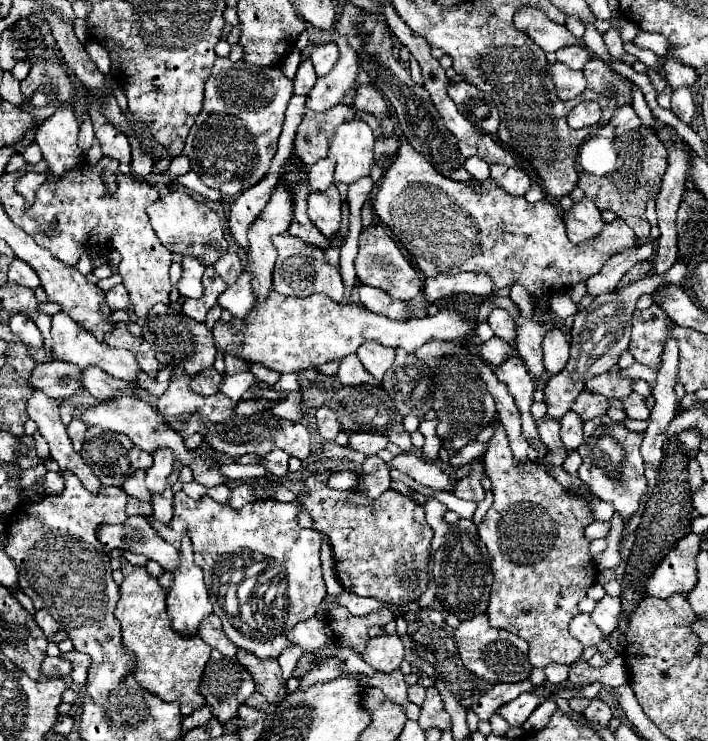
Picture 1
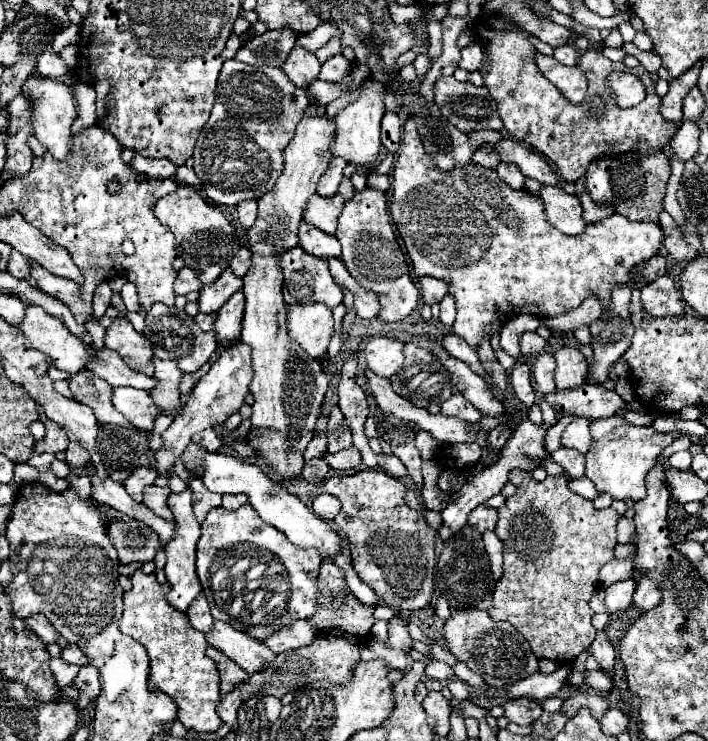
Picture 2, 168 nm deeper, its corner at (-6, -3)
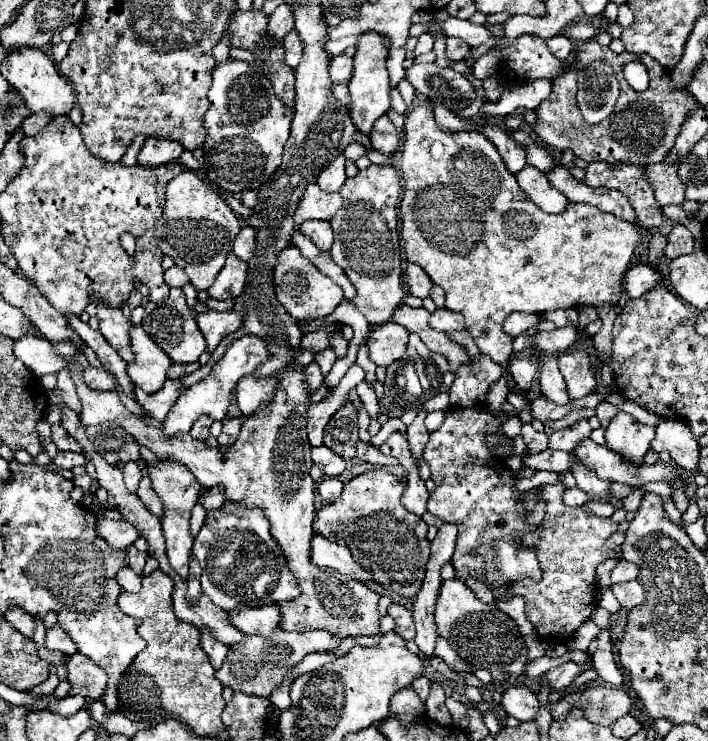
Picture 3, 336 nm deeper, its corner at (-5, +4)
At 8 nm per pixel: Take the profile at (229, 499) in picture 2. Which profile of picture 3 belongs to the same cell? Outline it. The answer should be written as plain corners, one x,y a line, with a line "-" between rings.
218,485
218,487
212,487
212,489
208,491
208,495
204,497
204,503
202,503
202,505
206,505
206,509
208,509
208,511
212,511
212,509
222,507
224,503
226,503
224,487
222,487
222,485

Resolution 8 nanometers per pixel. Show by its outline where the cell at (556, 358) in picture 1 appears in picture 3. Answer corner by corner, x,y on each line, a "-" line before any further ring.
576,349
576,351
560,353
558,363
560,363
560,373
564,375
564,381
568,385
570,399
584,397
586,393
596,391
598,381
590,369
590,357
586,351

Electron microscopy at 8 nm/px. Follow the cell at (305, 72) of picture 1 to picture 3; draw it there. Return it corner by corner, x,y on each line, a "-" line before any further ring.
290,31
284,37
284,63
288,67
296,69
298,63
300,63
300,57
302,57
302,41
300,41
296,31

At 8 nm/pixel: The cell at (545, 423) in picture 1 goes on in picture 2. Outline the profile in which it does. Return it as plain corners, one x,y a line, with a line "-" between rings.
559,448
557,452
551,454
551,458
557,464
561,464
571,478
583,478
585,476
585,456
581,452
575,452
569,448

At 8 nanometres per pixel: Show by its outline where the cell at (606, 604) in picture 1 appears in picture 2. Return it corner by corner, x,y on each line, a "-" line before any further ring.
627,578
627,580
621,580
621,582
615,582
611,584
607,590
605,590
605,604
609,608
609,614
613,612
621,612
625,608
631,606
631,598
633,598
633,592
635,592
635,580
633,578

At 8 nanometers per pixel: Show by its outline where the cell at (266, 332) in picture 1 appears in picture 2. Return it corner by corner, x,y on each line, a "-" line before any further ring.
325,304
289,306
287,326
291,340
301,344
309,356
323,358
327,354
333,336
333,314

